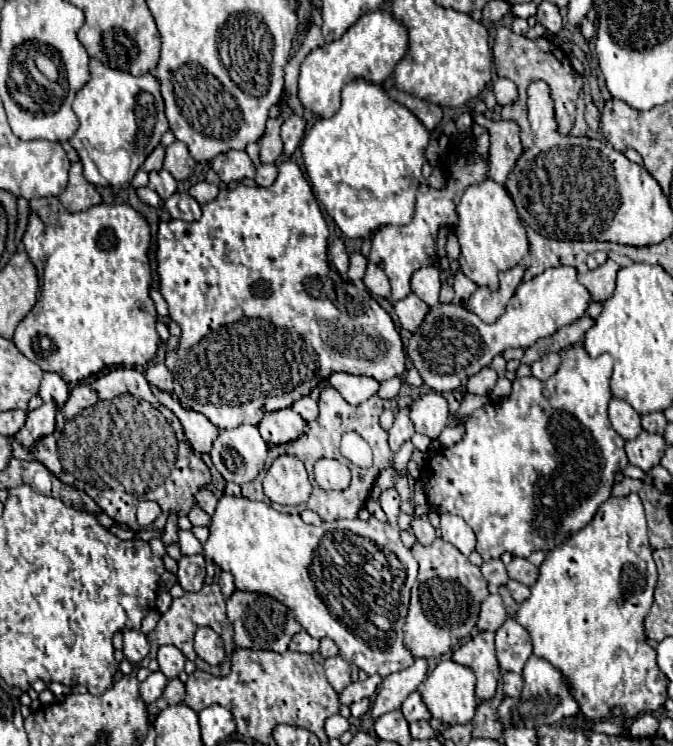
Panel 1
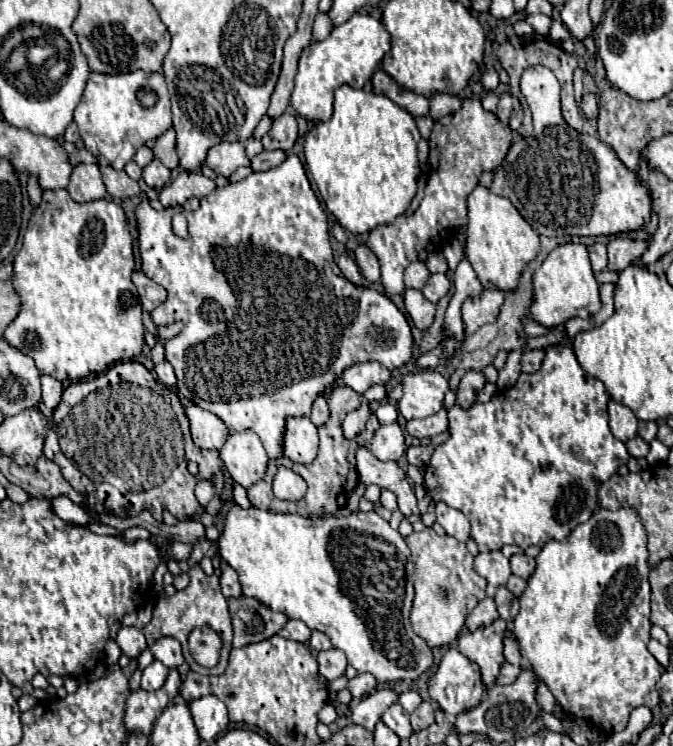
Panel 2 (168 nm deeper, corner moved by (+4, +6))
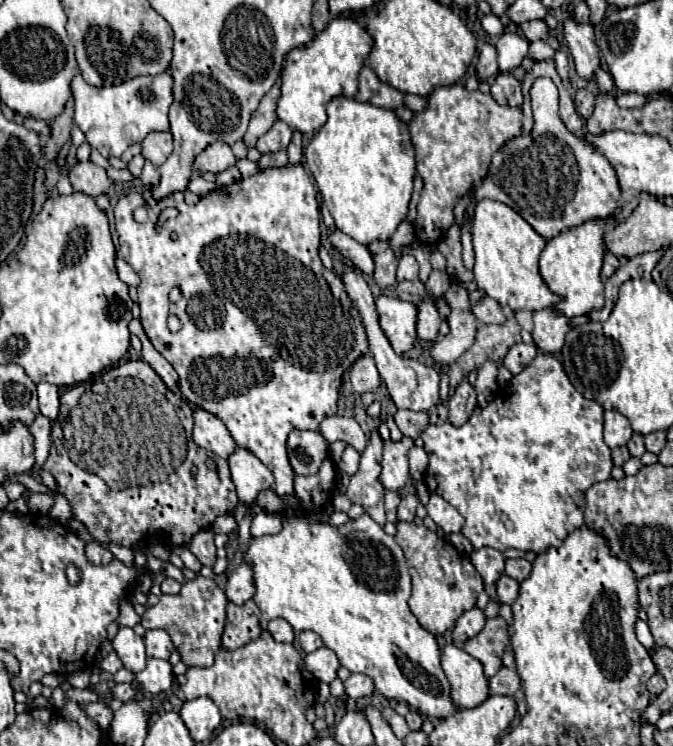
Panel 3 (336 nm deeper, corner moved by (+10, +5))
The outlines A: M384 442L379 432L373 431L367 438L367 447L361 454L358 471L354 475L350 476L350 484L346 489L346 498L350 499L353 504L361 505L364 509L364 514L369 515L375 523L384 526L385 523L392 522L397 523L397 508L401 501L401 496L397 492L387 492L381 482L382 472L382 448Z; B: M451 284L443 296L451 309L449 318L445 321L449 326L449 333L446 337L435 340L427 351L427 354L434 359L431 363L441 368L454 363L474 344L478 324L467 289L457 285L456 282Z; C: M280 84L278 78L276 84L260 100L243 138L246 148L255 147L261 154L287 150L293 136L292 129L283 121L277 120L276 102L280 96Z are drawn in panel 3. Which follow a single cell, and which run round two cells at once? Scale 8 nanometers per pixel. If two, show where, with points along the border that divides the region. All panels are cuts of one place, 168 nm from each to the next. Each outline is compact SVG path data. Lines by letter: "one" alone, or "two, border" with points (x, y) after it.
A: two, border (387, 492), (384, 495), (384, 514), (387, 520)
B: one
C: two, border (277, 120), (255, 142), (255, 146)

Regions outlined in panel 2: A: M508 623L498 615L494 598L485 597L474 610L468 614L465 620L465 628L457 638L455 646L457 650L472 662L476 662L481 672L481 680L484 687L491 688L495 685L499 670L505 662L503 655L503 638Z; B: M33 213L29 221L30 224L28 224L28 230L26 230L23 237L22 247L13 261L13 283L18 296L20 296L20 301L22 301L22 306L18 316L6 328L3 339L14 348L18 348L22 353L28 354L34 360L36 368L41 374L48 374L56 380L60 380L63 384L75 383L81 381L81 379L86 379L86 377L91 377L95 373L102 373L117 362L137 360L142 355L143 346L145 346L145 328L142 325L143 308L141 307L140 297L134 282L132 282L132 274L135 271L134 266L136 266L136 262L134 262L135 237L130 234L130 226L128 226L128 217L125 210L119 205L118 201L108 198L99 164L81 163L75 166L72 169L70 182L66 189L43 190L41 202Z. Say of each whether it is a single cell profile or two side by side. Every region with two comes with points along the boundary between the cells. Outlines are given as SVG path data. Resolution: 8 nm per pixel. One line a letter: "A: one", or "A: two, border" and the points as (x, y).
A: two, border (498, 616), (488, 625), (473, 630), (465, 628)
B: two, border (66, 189), (67, 193), (78, 202), (107, 198)

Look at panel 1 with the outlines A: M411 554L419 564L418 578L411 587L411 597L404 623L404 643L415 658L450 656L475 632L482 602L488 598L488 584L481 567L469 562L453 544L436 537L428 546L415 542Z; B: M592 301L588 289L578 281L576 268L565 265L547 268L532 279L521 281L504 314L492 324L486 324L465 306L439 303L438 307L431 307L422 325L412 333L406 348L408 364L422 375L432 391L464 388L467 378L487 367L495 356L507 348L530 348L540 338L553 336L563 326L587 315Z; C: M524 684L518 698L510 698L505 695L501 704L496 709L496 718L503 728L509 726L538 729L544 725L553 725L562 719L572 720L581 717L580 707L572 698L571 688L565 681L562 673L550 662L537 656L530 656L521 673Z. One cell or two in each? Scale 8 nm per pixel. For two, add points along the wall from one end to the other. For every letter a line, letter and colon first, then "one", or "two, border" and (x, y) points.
A: one
B: one
C: one

